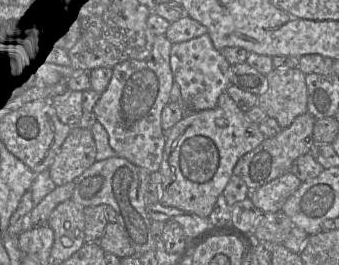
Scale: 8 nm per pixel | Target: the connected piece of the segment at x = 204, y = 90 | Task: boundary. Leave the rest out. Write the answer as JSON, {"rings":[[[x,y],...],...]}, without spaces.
{"rings":[[[208,33],[192,39],[172,43],[170,67],[178,83],[185,107],[189,111],[202,111],[216,106],[219,96],[231,84],[231,64],[218,50]]]}

